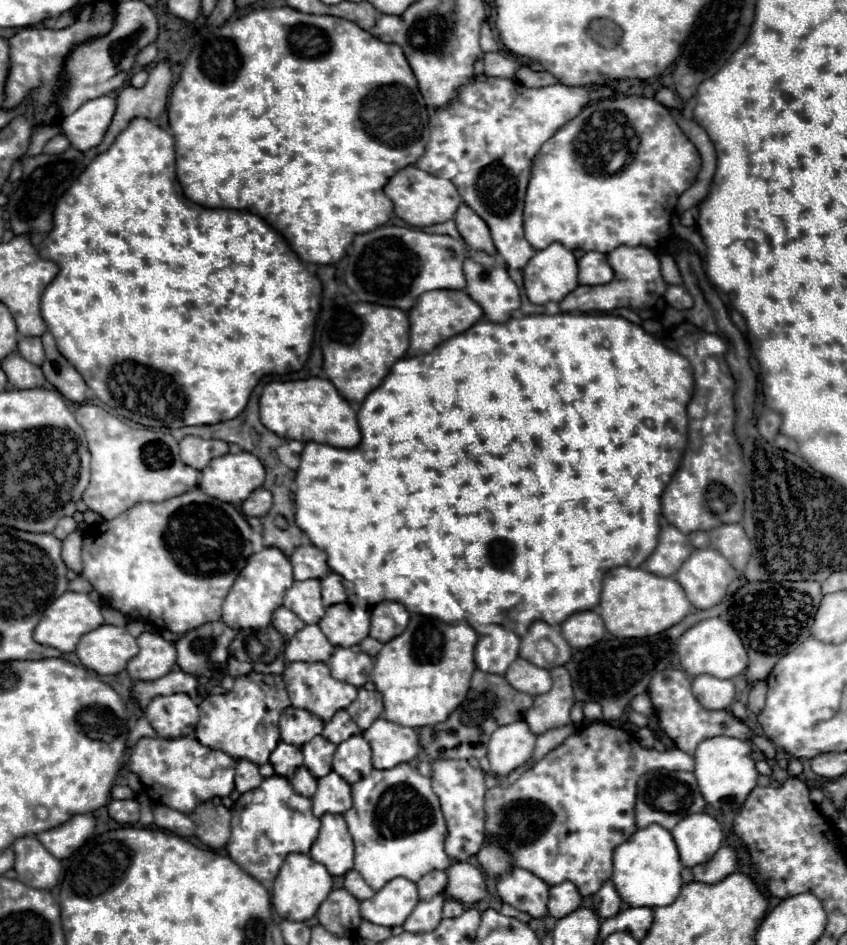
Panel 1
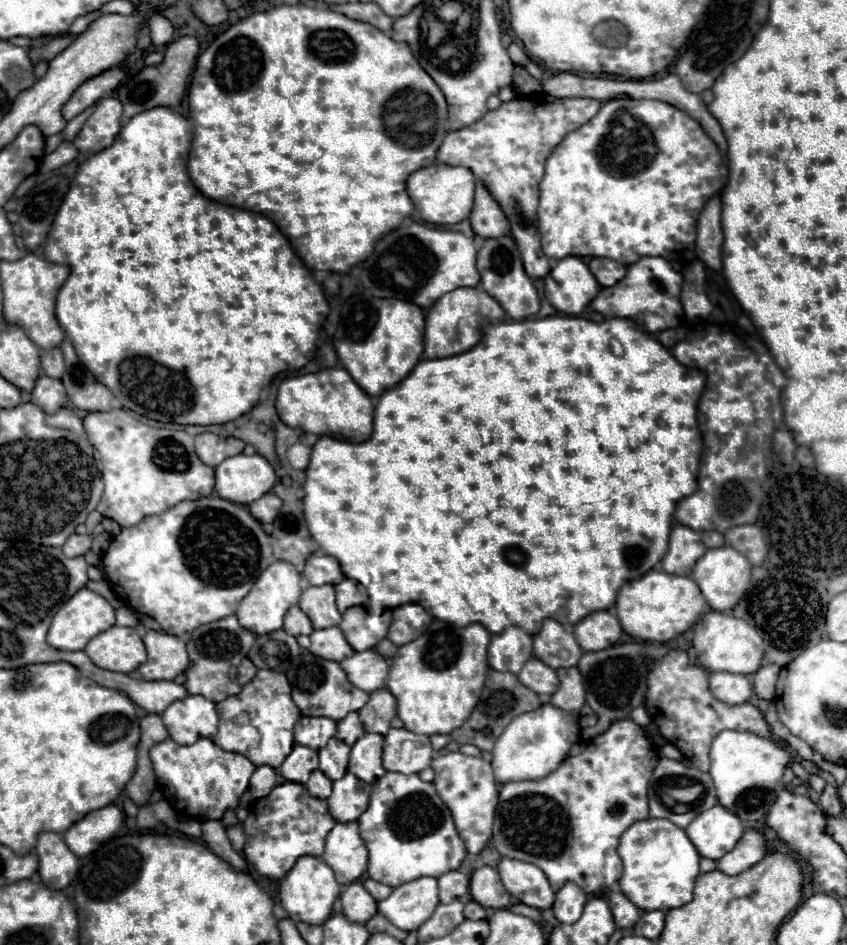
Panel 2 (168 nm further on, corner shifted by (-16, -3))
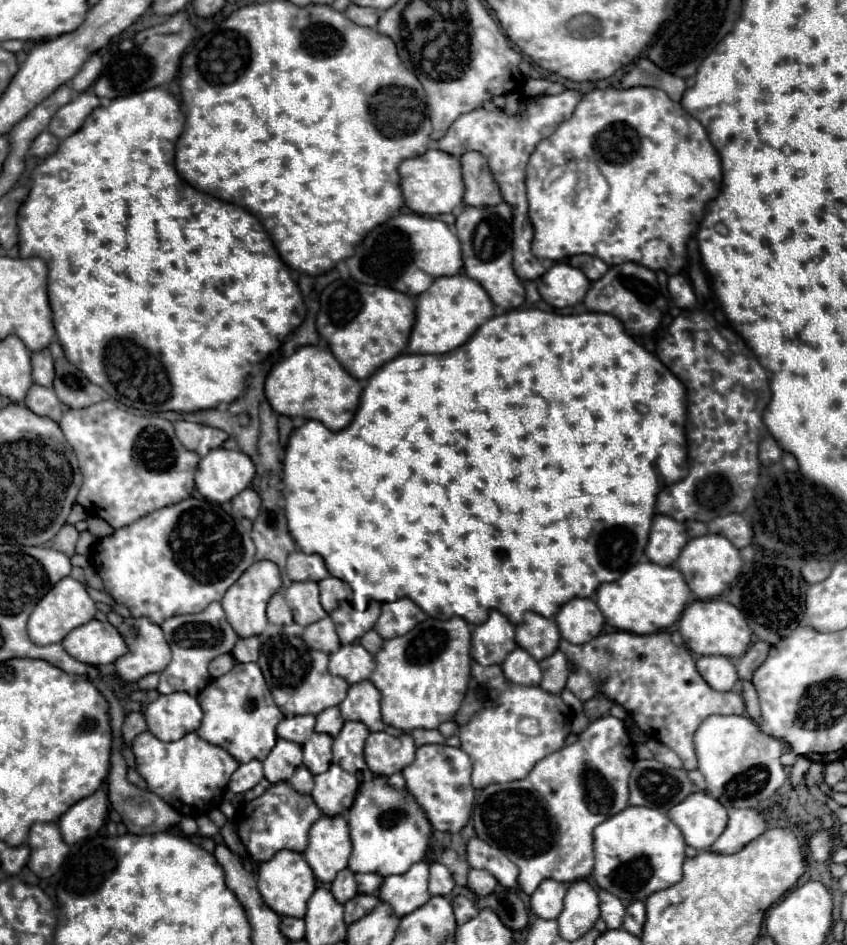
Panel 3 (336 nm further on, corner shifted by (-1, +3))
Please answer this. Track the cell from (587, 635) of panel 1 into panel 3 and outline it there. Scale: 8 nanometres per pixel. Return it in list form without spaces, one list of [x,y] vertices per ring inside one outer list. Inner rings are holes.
[[[571,599],[561,607],[555,621],[561,637],[577,645],[597,637],[605,623],[593,599]]]

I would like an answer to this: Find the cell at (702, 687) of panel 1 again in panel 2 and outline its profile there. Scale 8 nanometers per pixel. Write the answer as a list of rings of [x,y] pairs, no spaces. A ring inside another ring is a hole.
[[[726,671],[710,673],[710,691],[716,699],[728,705],[746,703],[752,695],[752,685],[746,675],[732,675]]]

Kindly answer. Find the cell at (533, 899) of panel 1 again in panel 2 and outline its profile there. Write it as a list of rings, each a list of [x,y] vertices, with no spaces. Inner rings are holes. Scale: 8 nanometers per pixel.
[[[500,857],[496,871],[502,877],[504,887],[524,905],[536,909],[550,909],[556,893],[552,891],[546,875],[532,863]]]

